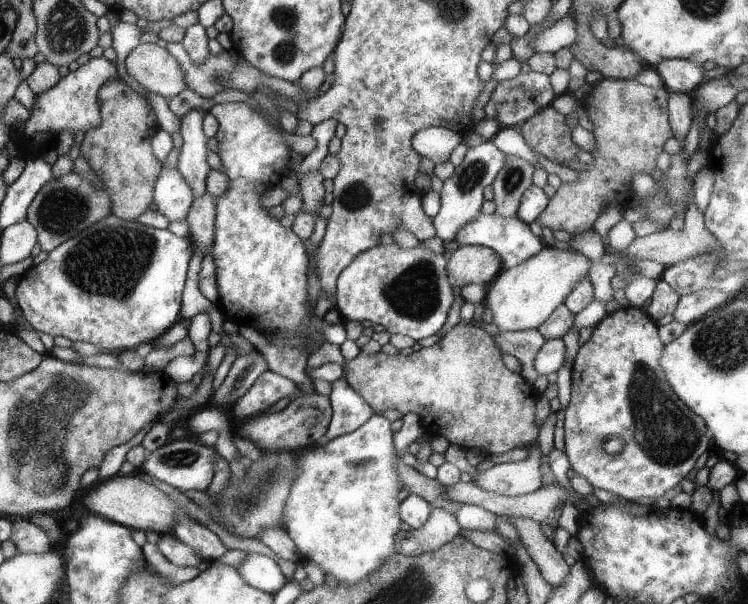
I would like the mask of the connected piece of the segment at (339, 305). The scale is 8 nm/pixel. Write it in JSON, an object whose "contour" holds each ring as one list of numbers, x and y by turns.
{"contour":[[379,241,376,246,358,255,341,272,335,292,336,308,344,320,370,320,374,324,382,324,390,334,400,333,415,341,432,336,446,322,448,310,454,302,454,292,446,274,446,267,444,254,433,253,421,242,415,248,405,249,395,242,385,246]]}

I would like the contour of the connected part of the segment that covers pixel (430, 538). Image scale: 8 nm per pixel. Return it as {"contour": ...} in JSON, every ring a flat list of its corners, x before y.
{"contour":[[434,509,423,527,409,532,409,536,417,538,419,542,418,549,411,553,411,557,438,550,447,542,456,539,460,529,461,526,453,514,444,509]]}

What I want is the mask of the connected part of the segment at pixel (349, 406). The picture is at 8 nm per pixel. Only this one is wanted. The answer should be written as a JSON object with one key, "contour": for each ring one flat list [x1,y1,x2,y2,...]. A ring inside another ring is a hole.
{"contour":[[345,378,333,382,329,399,333,406,333,416,324,436,324,443,354,432,375,414,373,408]]}

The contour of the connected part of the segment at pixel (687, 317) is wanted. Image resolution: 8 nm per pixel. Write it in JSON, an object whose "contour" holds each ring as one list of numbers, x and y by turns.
{"contour":[[702,289,682,295,672,311,674,320,688,326,708,312,722,307,728,301,728,297,732,296,716,289]]}

